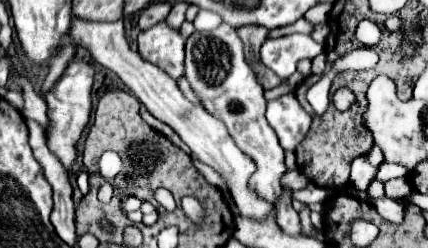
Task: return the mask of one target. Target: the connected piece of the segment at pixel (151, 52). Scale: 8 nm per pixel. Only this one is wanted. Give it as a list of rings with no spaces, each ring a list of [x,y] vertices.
[[[160,21],[138,35],[138,53],[142,59],[168,71],[170,77],[178,79],[184,75],[184,43],[186,39],[178,29],[172,29],[168,21]]]

